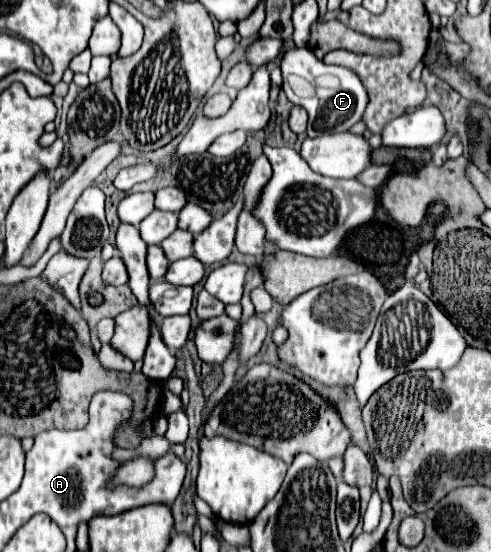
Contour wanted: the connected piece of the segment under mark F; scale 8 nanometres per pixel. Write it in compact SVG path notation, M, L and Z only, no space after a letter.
M294 47L282 53L280 69L284 77L284 93L290 103L300 105L308 111L308 137L318 137L322 133L340 133L348 131L354 123L360 121L366 105L368 93L356 73L336 65L324 65L310 49Z

